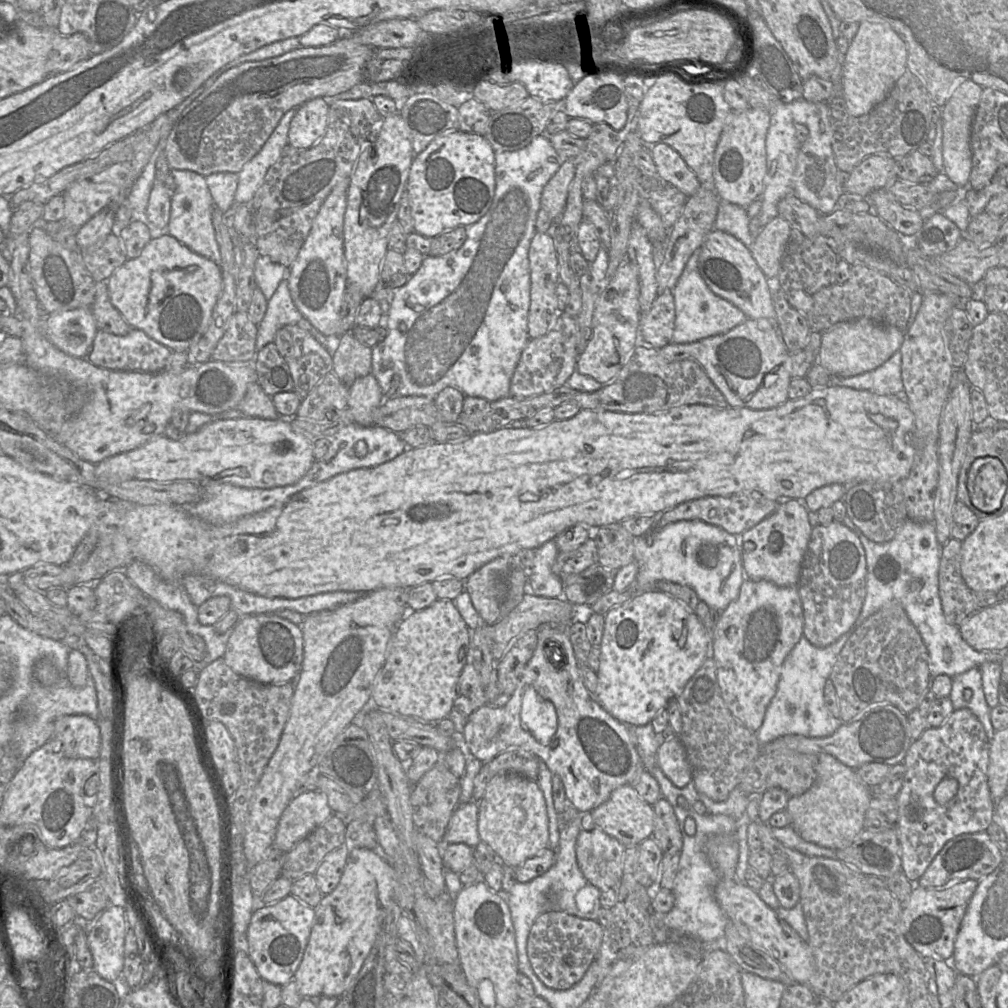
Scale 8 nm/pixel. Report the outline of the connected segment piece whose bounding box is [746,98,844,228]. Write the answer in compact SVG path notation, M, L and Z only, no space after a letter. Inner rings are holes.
M800 98L790 103L778 102L768 112L770 122L766 135L764 188L761 196L746 208L748 217L757 217L759 226L763 228L778 216L777 205L789 194L796 195L821 215L830 214L835 210L835 204L844 191L842 183L838 181L838 168L832 151L828 104L812 103ZM797 124L802 124L808 129L808 137L802 144L795 136Z

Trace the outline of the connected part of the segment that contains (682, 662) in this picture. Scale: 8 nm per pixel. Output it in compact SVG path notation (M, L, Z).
M660 590L647 591L641 595L636 596L632 600L623 603L622 605L611 608L605 614L604 632L599 647L601 650L600 666L596 672L598 677L598 684L594 696L611 716L626 726L644 726L648 723L651 723L660 709L667 707L671 700L676 700L676 698L683 692L686 684L702 666L705 659L707 657L711 657L711 644L707 638L705 628L697 617L696 613L687 609L676 598Z

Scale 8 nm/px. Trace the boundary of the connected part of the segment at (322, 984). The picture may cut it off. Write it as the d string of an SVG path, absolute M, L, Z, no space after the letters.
M356 848L350 852L344 873L340 879L338 886L331 893L323 895L319 904L314 908L315 918L312 925L310 937L307 946L304 950L304 954L300 962L300 965L293 977L298 992L303 998L318 999L320 997L342 997L345 994L345 992L349 989L352 982L355 980L358 973L360 972L366 958L368 957L375 943L377 935L379 934L382 928L383 920L385 918L385 912L389 907L390 901L393 900L393 889L394 889L394 868L379 850L372 850L368 848Z

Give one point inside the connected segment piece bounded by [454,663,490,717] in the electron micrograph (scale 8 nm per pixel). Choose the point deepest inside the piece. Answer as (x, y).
(470, 695)

